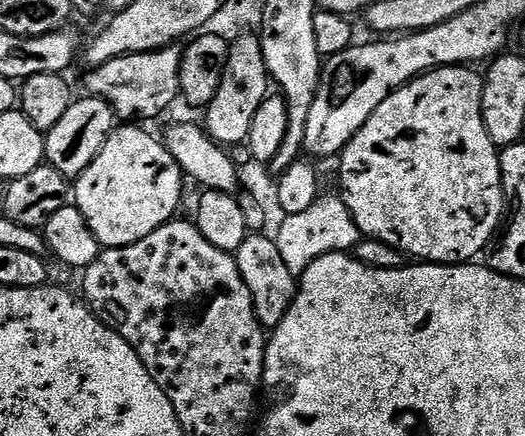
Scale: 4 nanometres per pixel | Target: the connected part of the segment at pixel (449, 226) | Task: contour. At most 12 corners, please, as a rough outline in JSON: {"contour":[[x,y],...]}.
{"contour":[[484,77],[392,92],[337,160],[364,237],[465,264],[505,216]]}

